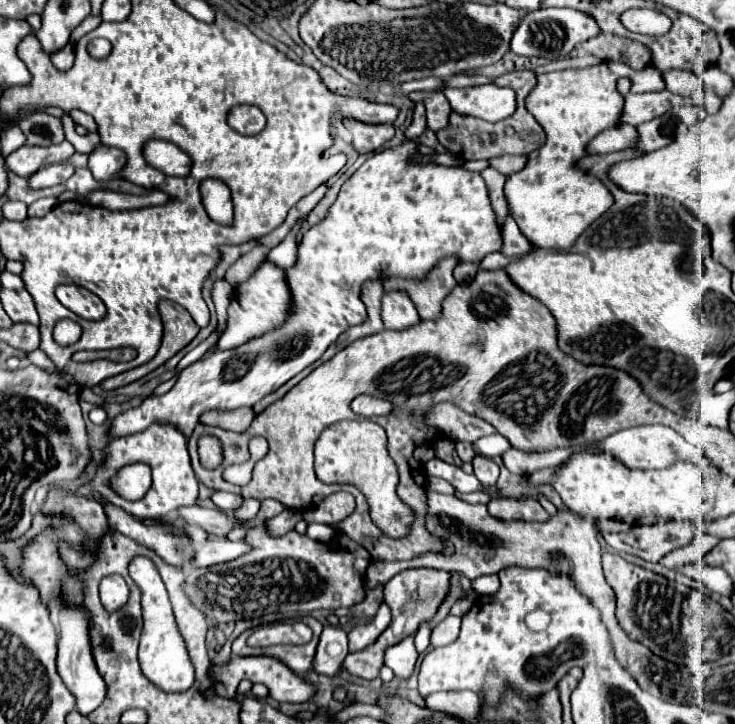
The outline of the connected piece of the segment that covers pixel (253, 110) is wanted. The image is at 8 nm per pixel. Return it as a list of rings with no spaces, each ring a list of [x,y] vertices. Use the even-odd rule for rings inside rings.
[[[235,106],[229,112],[229,122],[241,134],[259,134],[265,128],[265,116],[257,106]]]

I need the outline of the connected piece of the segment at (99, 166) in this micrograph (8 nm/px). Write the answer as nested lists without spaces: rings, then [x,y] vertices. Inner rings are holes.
[[[103,144],[89,154],[89,170],[93,178],[99,182],[119,180],[119,172],[123,170],[125,162],[127,162],[127,156],[119,148],[111,148]]]

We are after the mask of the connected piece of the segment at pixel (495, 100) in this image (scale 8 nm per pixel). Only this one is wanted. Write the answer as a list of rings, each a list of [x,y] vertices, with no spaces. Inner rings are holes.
[[[495,84],[473,88],[445,88],[445,96],[455,112],[487,122],[499,122],[515,112],[515,92]]]

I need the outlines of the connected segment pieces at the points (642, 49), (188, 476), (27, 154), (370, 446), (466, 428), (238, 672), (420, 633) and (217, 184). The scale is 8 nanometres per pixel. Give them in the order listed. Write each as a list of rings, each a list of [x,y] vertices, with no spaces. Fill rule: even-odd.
[[[599,34],[589,38],[579,46],[583,52],[597,56],[599,60],[625,60],[633,70],[641,70],[651,64],[651,52],[647,46],[633,42],[629,38],[621,38],[615,34]]]
[[[151,424],[147,430],[139,432],[137,436],[123,436],[113,440],[107,446],[107,464],[103,470],[97,472],[97,478],[91,484],[85,484],[79,488],[79,494],[83,496],[91,496],[93,490],[101,492],[109,502],[113,502],[115,506],[125,508],[127,512],[135,514],[135,516],[145,516],[145,518],[157,518],[157,516],[165,516],[175,512],[181,506],[193,506],[197,502],[197,478],[195,472],[191,472],[191,464],[189,464],[189,454],[187,454],[187,440],[185,436],[171,424]],[[135,462],[143,462],[149,464],[152,472],[152,484],[149,492],[137,500],[137,504],[121,498],[115,490],[111,490],[109,480],[115,478],[115,474],[119,472],[119,466],[123,464],[135,464]]]
[[[65,140],[55,146],[27,146],[25,144],[19,150],[11,152],[5,160],[7,160],[7,168],[11,172],[15,172],[17,176],[29,178],[43,166],[67,162],[73,154],[75,154],[73,144]]]
[[[337,422],[329,426],[315,444],[315,472],[321,482],[351,482],[361,488],[371,506],[371,518],[381,532],[403,538],[411,530],[415,512],[397,496],[397,468],[389,458],[385,444],[385,430],[375,422]]]
[[[437,404],[427,416],[427,424],[435,426],[437,430],[441,430],[447,438],[455,442],[475,442],[495,432],[491,424],[487,424],[485,420],[477,416],[465,414],[453,404]]]
[[[233,656],[233,660],[227,666],[211,666],[211,680],[215,684],[215,692],[219,696],[225,698],[233,698],[235,690],[239,686],[239,682],[247,678],[251,682],[261,682],[269,688],[269,694],[273,700],[277,702],[305,702],[309,700],[309,696],[315,692],[315,688],[311,684],[307,684],[303,678],[299,678],[295,672],[291,672],[289,668],[285,668],[285,664],[281,664],[279,660],[273,660],[269,656],[249,656],[249,658],[239,658]]]
[[[424,622],[417,630],[417,636],[415,636],[415,648],[419,650],[419,654],[423,654],[427,650],[427,646],[430,644],[431,628],[429,623]]]
[[[208,178],[201,183],[201,197],[204,208],[211,220],[223,226],[229,226],[233,222],[233,203],[231,192],[225,186],[223,180]]]

